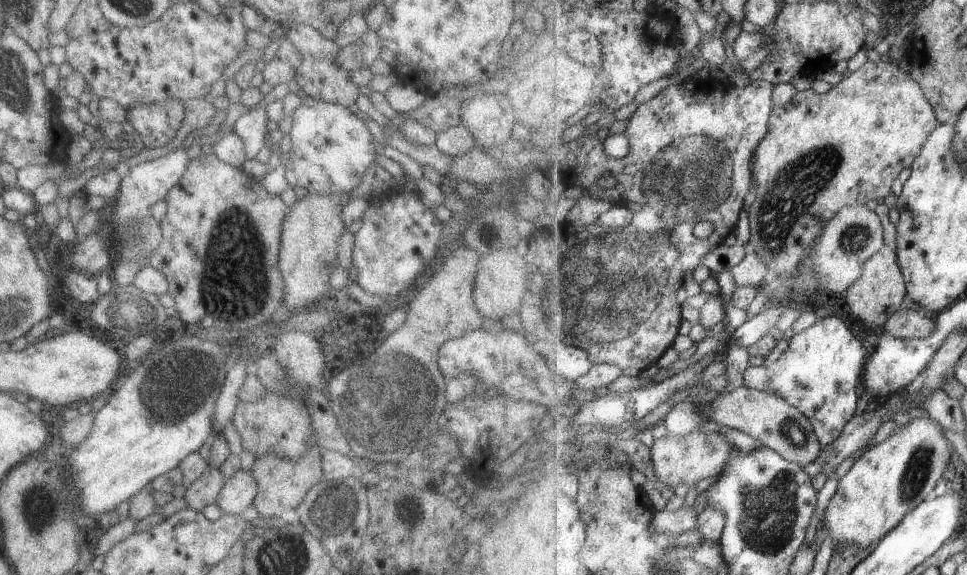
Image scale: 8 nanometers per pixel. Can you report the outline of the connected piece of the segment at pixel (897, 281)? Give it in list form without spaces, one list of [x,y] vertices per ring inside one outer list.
[[[885,245],[877,255],[871,256],[865,264],[865,272],[852,288],[849,288],[845,295],[846,303],[851,314],[856,315],[856,320],[863,320],[869,326],[885,326],[887,321],[903,304],[908,297],[907,285],[904,280],[900,261],[897,257],[895,246]]]

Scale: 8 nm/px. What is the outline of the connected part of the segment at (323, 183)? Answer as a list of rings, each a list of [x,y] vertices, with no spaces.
[[[301,95],[301,102],[284,124],[284,130],[289,134],[291,147],[286,154],[284,177],[289,187],[301,186],[308,193],[320,195],[333,195],[340,192],[348,193],[360,184],[363,171],[377,154],[375,153],[375,142],[367,130],[365,122],[358,120],[354,113],[347,107],[326,103],[313,97]]]

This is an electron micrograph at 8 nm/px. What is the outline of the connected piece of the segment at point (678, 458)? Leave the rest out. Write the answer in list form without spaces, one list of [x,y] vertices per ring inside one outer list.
[[[722,430],[718,432],[691,432],[688,436],[674,436],[668,434],[666,437],[657,439],[652,451],[653,467],[656,479],[663,485],[670,487],[687,484],[696,486],[700,480],[705,478],[716,478],[725,472],[725,468],[731,464],[735,447],[727,441]]]

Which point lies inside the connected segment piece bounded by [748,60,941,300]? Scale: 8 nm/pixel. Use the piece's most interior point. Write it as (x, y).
(843, 148)

